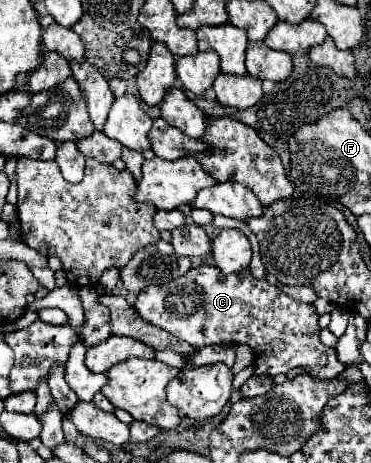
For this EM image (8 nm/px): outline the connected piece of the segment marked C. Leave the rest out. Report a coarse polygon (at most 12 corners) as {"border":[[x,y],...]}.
{"border":[[197,265],[135,311],[193,347],[251,345],[257,375],[345,369],[313,305]]}

